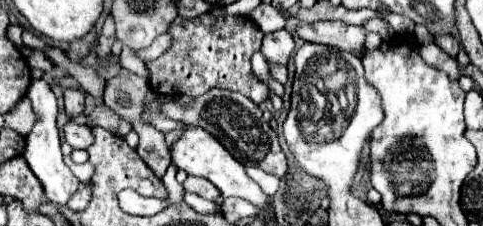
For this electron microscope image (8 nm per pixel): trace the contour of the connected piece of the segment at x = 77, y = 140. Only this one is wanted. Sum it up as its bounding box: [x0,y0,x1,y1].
[65,121,93,149]

